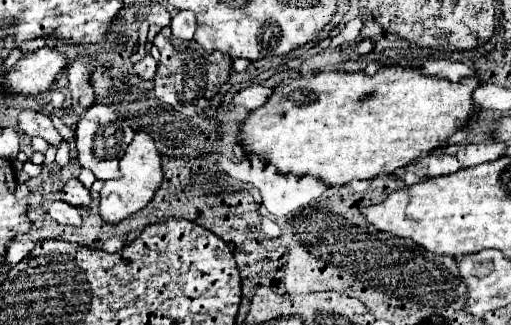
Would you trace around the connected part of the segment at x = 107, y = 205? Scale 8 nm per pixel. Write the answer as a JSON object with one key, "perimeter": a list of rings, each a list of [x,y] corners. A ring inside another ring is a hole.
{"perimeter":[[[138,131],[132,139],[132,143],[128,145],[126,149],[126,155],[120,159],[120,171],[122,171],[122,177],[116,179],[116,181],[106,181],[102,191],[100,191],[100,215],[106,223],[110,225],[116,225],[124,219],[128,219],[130,215],[134,215],[136,211],[144,209],[154,193],[160,189],[162,185],[162,161],[160,161],[160,153],[156,151],[156,145],[154,141],[144,133],[144,131]]]}

